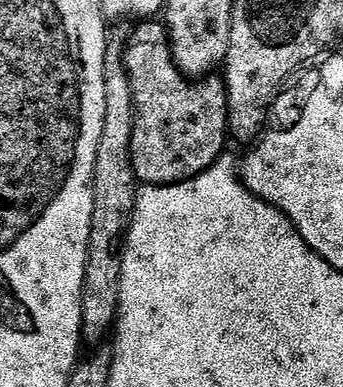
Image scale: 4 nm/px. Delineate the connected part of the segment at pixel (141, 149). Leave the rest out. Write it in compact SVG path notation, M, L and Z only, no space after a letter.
M152 22L141 24L144 25L136 33L128 36L124 56L134 105L130 172L144 186L181 184L221 159L224 135L227 137L230 132L228 90L220 78L193 82L181 75L170 61L165 41L156 40Z

